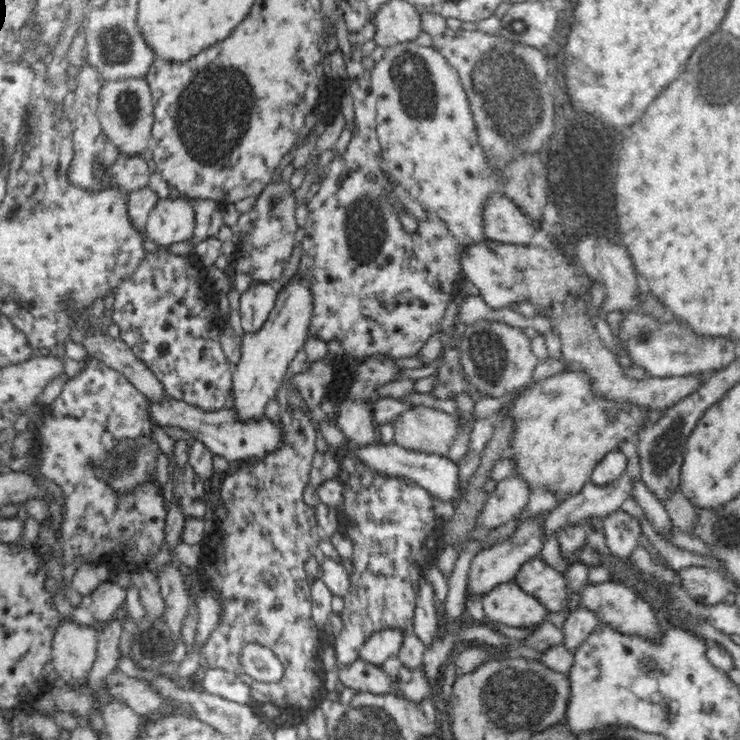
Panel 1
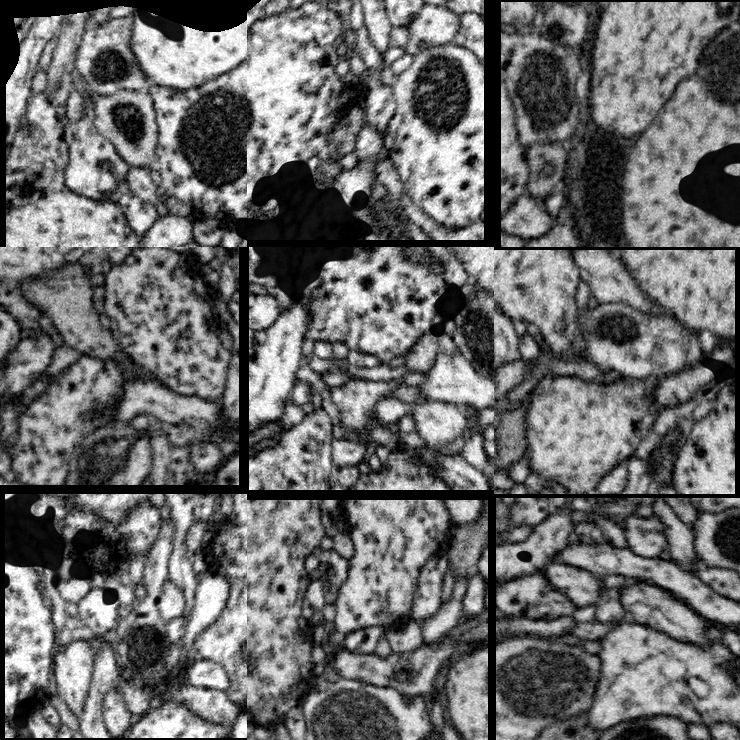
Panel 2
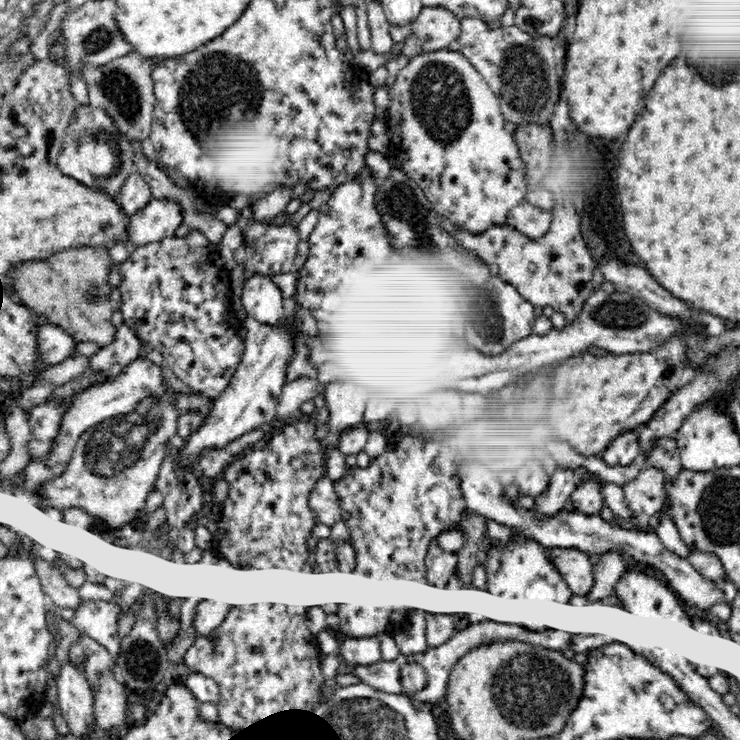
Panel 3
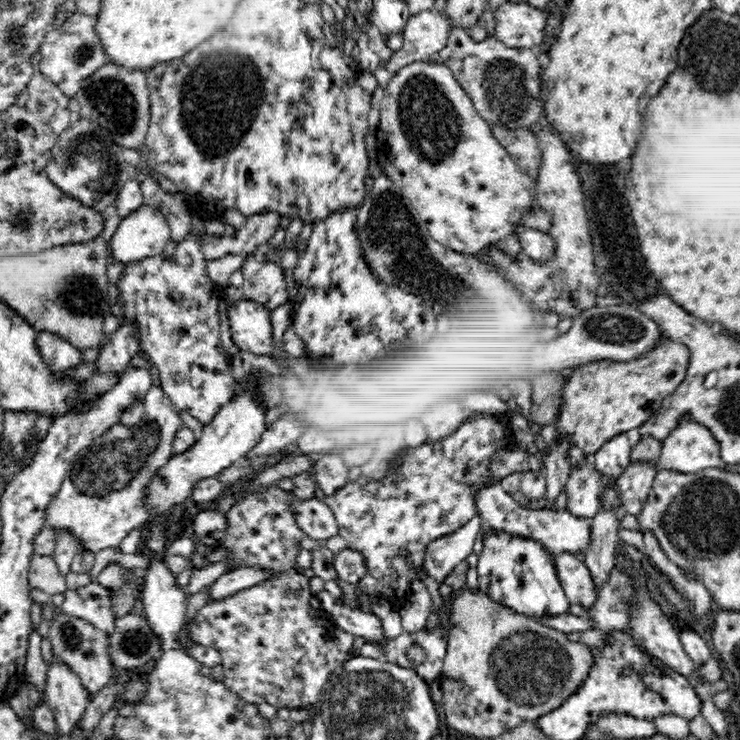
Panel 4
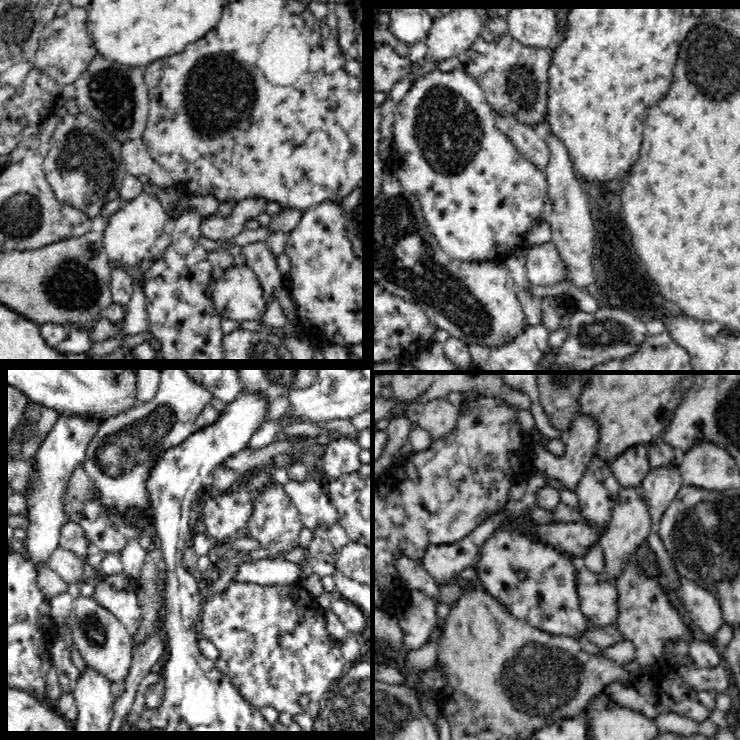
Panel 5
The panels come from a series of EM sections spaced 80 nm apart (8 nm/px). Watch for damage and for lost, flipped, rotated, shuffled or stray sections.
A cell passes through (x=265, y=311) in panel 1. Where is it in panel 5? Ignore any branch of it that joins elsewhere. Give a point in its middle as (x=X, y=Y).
(x=238, y=295)

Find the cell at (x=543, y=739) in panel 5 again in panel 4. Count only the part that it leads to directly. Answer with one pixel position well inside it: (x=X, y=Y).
(x=630, y=680)

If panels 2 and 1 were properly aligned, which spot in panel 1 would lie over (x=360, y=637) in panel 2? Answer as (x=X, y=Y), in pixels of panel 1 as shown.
(x=370, y=645)

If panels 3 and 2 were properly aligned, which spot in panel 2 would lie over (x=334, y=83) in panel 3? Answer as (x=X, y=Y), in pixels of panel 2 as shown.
(x=330, y=100)

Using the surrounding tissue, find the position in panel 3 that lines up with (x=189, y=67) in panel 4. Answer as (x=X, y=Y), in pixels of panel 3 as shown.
(x=193, y=64)

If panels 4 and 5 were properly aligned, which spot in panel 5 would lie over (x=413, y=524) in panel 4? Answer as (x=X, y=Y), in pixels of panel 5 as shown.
(x=413, y=532)

